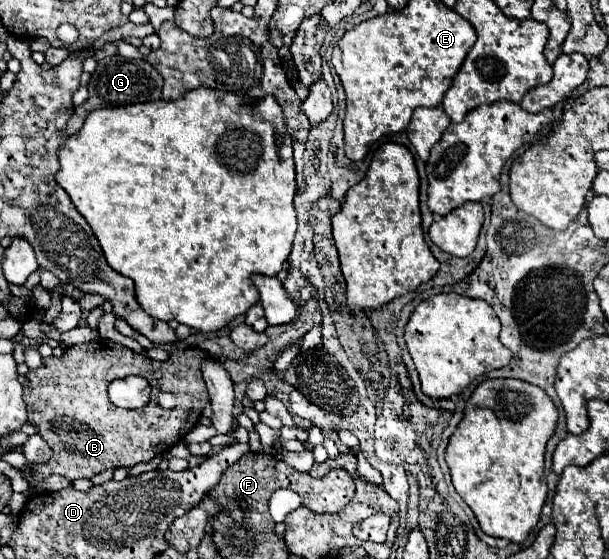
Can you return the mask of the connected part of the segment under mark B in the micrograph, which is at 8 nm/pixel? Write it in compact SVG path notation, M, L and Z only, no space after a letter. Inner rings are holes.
M110 339L72 345L62 357L42 359L38 369L30 369L26 373L28 383L24 385L24 403L28 407L28 423L38 429L54 455L48 463L32 465L34 473L26 477L32 485L54 473L70 481L90 479L104 469L148 463L156 453L170 447L172 441L178 443L182 435L198 423L198 411L186 407L166 411L156 403L156 397L162 391L170 391L176 399L200 399L202 413L202 407L210 403L206 383L200 373L202 359L204 357L198 349L172 347L170 359L160 363ZM126 375L142 375L148 379L154 389L154 401L142 409L120 409L108 401L108 385Z

